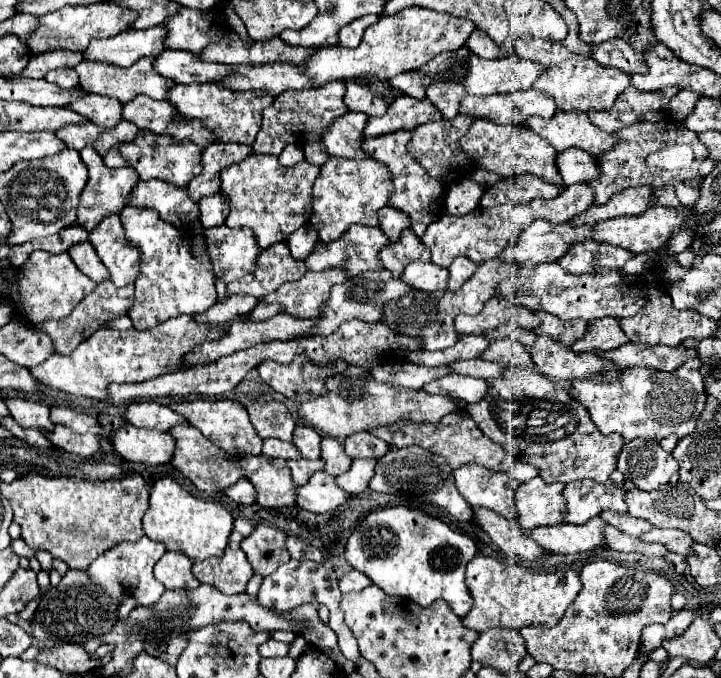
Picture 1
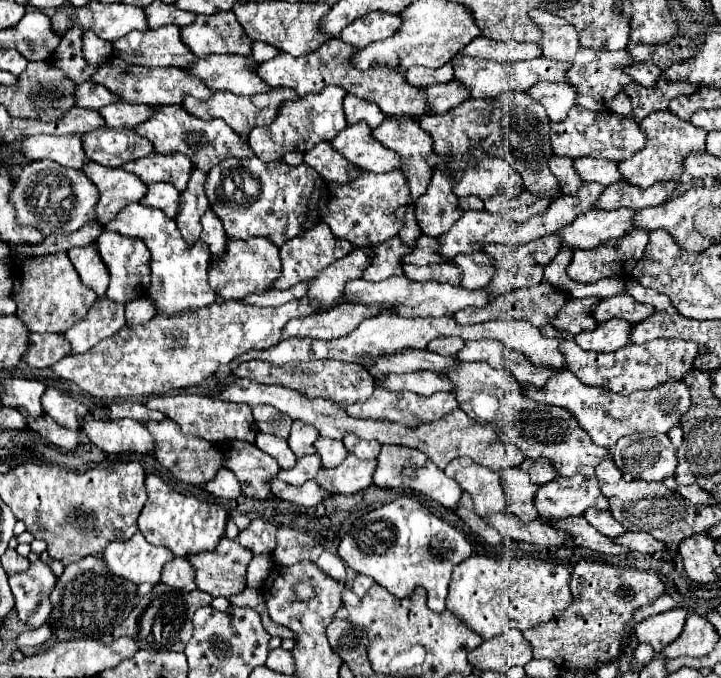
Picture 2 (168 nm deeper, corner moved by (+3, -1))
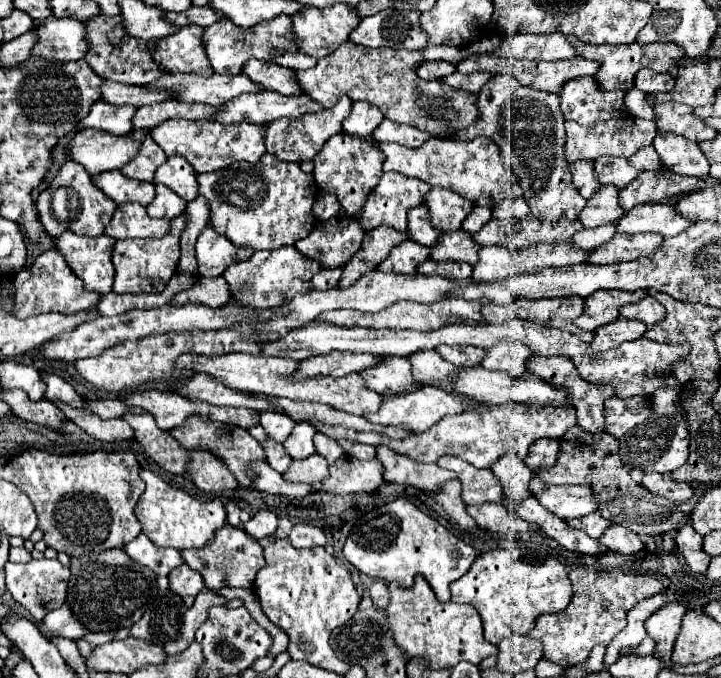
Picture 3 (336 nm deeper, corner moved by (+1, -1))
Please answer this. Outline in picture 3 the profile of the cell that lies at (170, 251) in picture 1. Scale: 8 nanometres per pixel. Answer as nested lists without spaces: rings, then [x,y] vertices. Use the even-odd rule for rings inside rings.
[[[123,203],[115,209],[111,223],[105,227],[105,235],[115,239],[145,239],[145,237],[163,237],[169,233],[167,219],[151,219],[143,205]]]

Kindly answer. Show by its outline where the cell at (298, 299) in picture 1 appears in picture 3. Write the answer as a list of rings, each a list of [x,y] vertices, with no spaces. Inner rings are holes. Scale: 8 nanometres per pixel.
[[[379,225],[371,231],[367,231],[363,237],[363,245],[361,245],[359,253],[343,267],[343,277],[339,281],[339,287],[349,287],[359,277],[363,277],[363,273],[377,269],[377,265],[381,261],[385,261],[389,251],[407,239],[409,239],[407,231],[389,229],[387,225]]]

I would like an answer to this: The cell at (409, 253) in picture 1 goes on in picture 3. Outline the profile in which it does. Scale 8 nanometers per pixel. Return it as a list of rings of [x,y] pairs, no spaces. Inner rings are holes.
[[[459,229],[455,233],[443,233],[435,247],[431,247],[431,259],[435,261],[459,261],[475,265],[479,261],[481,245],[473,241],[473,237]]]

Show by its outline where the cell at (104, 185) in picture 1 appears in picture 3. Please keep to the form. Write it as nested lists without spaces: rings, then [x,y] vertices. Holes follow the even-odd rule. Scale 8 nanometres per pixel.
[[[105,171],[93,177],[95,187],[99,187],[105,195],[111,195],[113,201],[117,205],[135,201],[141,205],[149,205],[155,197],[155,187],[151,183],[145,181],[135,181],[135,179],[127,179],[123,173],[119,171]]]

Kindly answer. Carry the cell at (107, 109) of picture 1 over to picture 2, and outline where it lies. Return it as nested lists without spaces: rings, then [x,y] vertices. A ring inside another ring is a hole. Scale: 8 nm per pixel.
[[[115,101],[115,103],[109,103],[105,107],[99,109],[99,115],[105,119],[105,125],[107,127],[119,127],[119,129],[133,129],[133,125],[139,125],[141,121],[145,121],[147,117],[153,115],[153,109],[157,107],[151,107],[151,105],[129,105],[129,103],[123,103],[123,101]]]

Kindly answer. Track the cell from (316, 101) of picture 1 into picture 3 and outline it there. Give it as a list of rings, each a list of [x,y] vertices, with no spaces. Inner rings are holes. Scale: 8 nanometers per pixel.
[[[341,97],[339,103],[331,109],[323,109],[319,113],[309,113],[303,117],[281,117],[267,125],[267,135],[265,135],[267,153],[279,157],[281,161],[295,161],[295,163],[311,161],[321,151],[321,147],[329,137],[343,131],[341,123],[349,113],[351,113],[351,99]]]

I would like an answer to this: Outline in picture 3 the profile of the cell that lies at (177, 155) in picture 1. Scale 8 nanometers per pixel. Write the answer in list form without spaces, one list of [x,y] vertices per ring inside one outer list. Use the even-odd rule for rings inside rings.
[[[169,157],[157,171],[155,171],[155,183],[163,183],[169,189],[173,189],[179,197],[185,201],[193,201],[197,197],[197,179],[195,171],[187,163],[185,157]]]

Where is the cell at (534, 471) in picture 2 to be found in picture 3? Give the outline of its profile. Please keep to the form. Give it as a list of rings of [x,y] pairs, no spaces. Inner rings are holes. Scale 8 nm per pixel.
[[[575,425],[575,429],[571,429],[571,433],[567,433],[567,437],[561,441],[561,455],[555,467],[543,473],[535,473],[535,477],[553,485],[589,485],[601,517],[639,535],[663,535],[667,531],[677,531],[683,523],[689,523],[687,513],[679,509],[673,511],[673,501],[655,497],[655,493],[647,493],[643,487],[639,487],[639,483],[631,479],[621,463],[617,439],[609,433],[583,433],[583,429]]]

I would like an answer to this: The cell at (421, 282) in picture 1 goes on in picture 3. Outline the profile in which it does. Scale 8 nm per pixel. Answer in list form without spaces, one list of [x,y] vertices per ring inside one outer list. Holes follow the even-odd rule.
[[[427,259],[419,265],[417,271],[423,275],[439,275],[439,277],[447,277],[447,279],[469,279],[473,273],[473,267],[469,267],[469,263]]]

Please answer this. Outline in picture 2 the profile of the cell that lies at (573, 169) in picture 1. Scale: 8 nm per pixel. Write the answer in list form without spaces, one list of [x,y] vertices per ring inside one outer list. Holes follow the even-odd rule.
[[[579,157],[573,161],[573,167],[583,181],[595,181],[595,183],[601,183],[603,187],[609,187],[611,183],[619,181],[617,163],[613,161],[601,161],[595,157]]]

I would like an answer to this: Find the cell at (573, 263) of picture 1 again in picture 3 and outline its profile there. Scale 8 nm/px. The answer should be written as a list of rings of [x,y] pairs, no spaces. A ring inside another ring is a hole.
[[[617,233],[609,243],[595,249],[591,253],[591,261],[595,265],[611,265],[611,263],[625,263],[635,261],[637,257],[645,257],[655,253],[655,249],[661,245],[663,235],[659,233]]]

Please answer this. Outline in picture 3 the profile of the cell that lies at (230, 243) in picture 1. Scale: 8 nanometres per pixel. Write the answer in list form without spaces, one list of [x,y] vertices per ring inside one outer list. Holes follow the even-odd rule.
[[[281,247],[275,251],[255,251],[247,261],[231,265],[223,277],[231,287],[231,295],[237,301],[255,307],[277,307],[291,301],[297,293],[311,291],[311,277],[321,269],[319,261],[305,257],[295,247]]]

